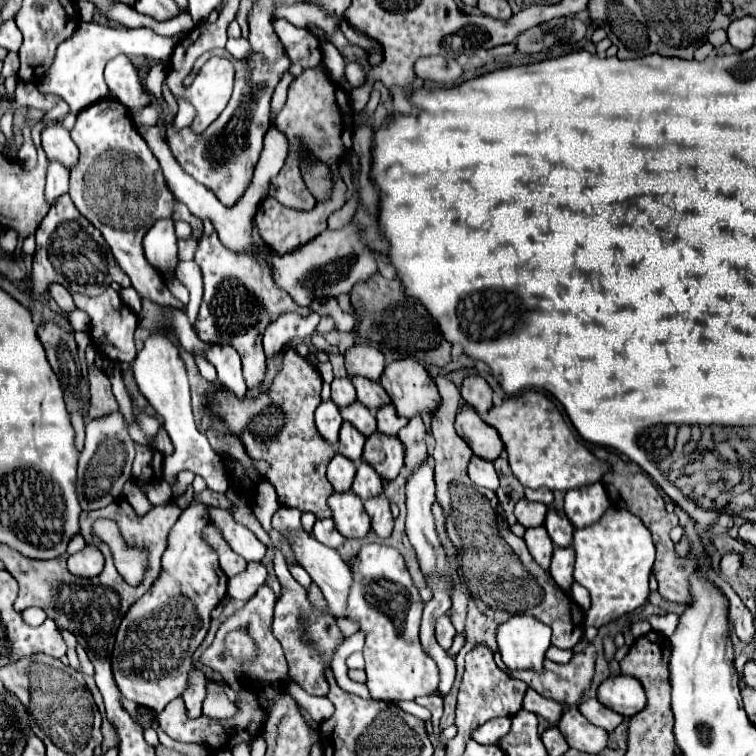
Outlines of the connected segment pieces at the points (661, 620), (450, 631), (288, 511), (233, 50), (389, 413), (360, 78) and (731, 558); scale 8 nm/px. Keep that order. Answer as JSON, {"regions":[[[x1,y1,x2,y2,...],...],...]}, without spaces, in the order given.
{"regions":[[[668,612,668,614,664,614,664,616,654,616,654,618,648,618,648,622,658,630,658,632,662,632,664,636,672,636,674,634,674,630,678,628,678,620,680,620,680,616,678,614,672,614,672,612]],[[442,614,440,618,436,618,436,640,444,650,448,650,452,646,454,634,456,634,456,630,454,630,448,614]],[[280,508,274,514,274,522,272,526,282,534,282,532,292,532,292,530,300,530,302,512,294,510,294,508]],[[238,38,238,40,228,40,226,44,226,50,234,56,234,58,246,58,250,52,252,52,252,46,246,38]],[[386,404,386,406,378,408,376,420,378,420,378,432,390,434,390,436,396,436,398,430,402,426,406,426,406,422,408,422,408,418,400,416,392,404]],[[348,62,346,64,345,76,354,88,362,86,366,80,363,68,356,62]],[[724,554,720,560,720,572,728,578,728,580,736,580,738,578,738,570,740,570,742,562,738,554]]]}

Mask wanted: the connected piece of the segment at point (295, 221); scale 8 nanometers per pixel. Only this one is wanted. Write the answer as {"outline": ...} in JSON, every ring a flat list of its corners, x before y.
{"outline":[[332,166,332,174,334,174,334,192,330,196,330,200,326,202,318,202,314,210,310,212,298,212,298,210,290,210,274,200,264,200,256,212,256,224,258,224,258,230,260,230,260,236,264,238,264,242,276,252,276,254,286,254,286,252,294,252,298,250,300,246,308,244,310,240,314,240,316,236,320,236,324,230,326,230,326,220,332,212,340,210,344,204,346,204,346,184,340,180,338,176,338,168]]}

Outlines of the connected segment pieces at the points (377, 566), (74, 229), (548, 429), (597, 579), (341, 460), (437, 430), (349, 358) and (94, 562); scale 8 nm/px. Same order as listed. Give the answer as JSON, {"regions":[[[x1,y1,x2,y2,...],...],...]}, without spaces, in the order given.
{"regions":[[[364,544,360,554,352,558,354,586,350,590,348,616,360,620,366,632,364,660,366,660,366,686,374,700,414,700,438,692,440,674,436,662,422,650,418,628,424,602,418,588,404,566,398,550,382,544]],[[68,194,54,200,48,216,36,230,32,290,42,294,52,282,62,284,70,292,80,292,86,296,98,296,112,282,120,284,122,288,130,286,130,278,116,264,102,234,76,210]],[[526,390,522,394,510,396,502,400,500,406,492,406,484,420,498,430,508,452,510,468,522,486,548,486,550,490,566,492,570,488,602,480,604,464,574,438,554,402,550,402,550,398,542,392]],[[610,506,598,522,574,530,574,550,574,580,582,584,592,598,592,606,586,612,588,626,606,626,646,602,650,594,648,578,656,550,650,530,636,514]],[[336,454,328,464,328,480,336,492,350,490,354,474,356,474,356,464,342,454]],[[436,376,434,378,436,386,438,386,438,392,440,392,440,404,432,410,432,420,430,420,430,430,432,430,432,436,436,440,434,444,434,462,436,462,436,474,434,474,434,480,436,480,436,490,440,494,448,492,448,484,458,484,462,480,462,476,468,476,466,474,466,466,468,466,468,460,472,458,472,450,466,446,466,442,456,434,454,430,454,416,456,416,456,410,458,410,458,400,460,400,460,392,458,388,454,386,452,380,448,380,446,376]],[[356,342,344,354,348,376,366,376,370,380,378,380,384,370,384,354,376,350,368,342]],[[86,546,82,552,68,556,68,570,80,578,96,578,104,568,104,556,98,548]]]}

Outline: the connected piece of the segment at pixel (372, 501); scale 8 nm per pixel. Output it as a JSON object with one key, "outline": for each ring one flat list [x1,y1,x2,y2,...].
{"outline":[[384,494,368,498,364,502,364,508,372,520,372,530,380,536,380,538,388,538,392,534,394,528,394,518,390,512,390,502]]}

